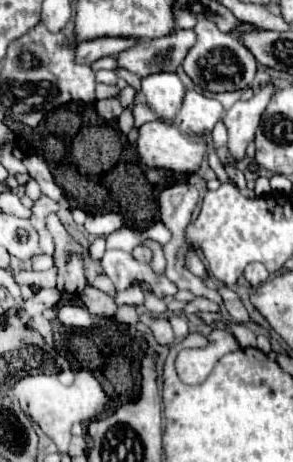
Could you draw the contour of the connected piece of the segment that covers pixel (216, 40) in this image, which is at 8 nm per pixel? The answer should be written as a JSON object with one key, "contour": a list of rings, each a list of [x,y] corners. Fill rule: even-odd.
{"contour":[[[200,21],[194,27],[194,33],[198,37],[196,45],[188,51],[182,63],[186,75],[194,81],[194,85],[210,93],[224,93],[252,87],[256,75],[256,59],[240,41],[236,41],[228,33],[222,33],[212,21]]]}

